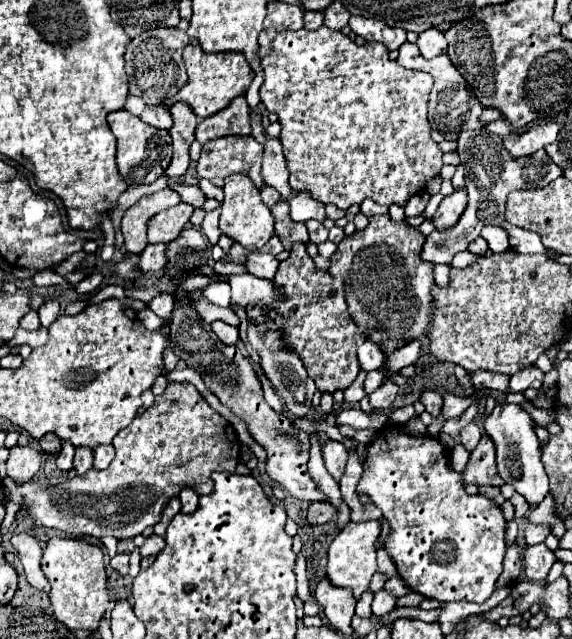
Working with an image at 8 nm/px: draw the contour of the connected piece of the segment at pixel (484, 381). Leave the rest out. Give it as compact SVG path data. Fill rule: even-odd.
M474 372L472 374L472 384L476 390L480 388L488 388L488 390L498 390L498 392L504 392L508 394L510 390L510 376L504 376L504 374L494 374L494 372Z

